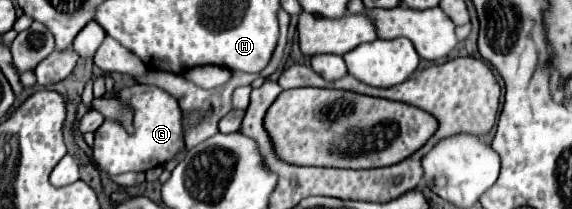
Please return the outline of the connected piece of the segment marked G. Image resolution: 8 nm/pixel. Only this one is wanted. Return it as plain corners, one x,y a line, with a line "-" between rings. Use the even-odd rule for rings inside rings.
132,84
116,92
116,100
130,106
134,120
132,120
132,134
124,130
124,126
116,120
106,118
102,126
96,130
94,140
94,158
102,170
108,174
124,174
124,172
146,172
156,166
164,166
174,160
180,152
186,150
184,136
182,136
182,112
178,102
164,90
146,84

